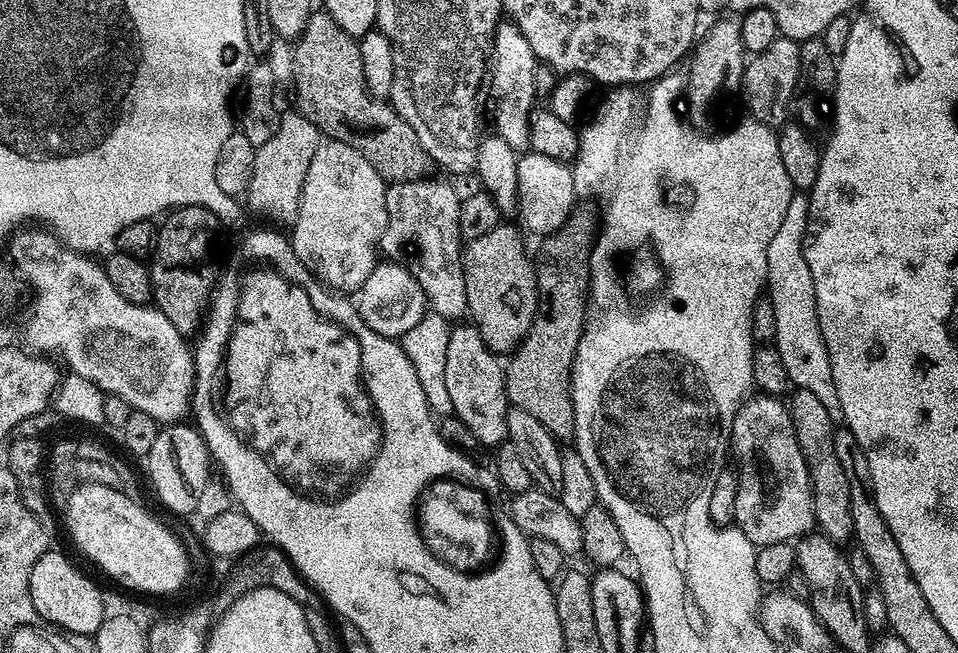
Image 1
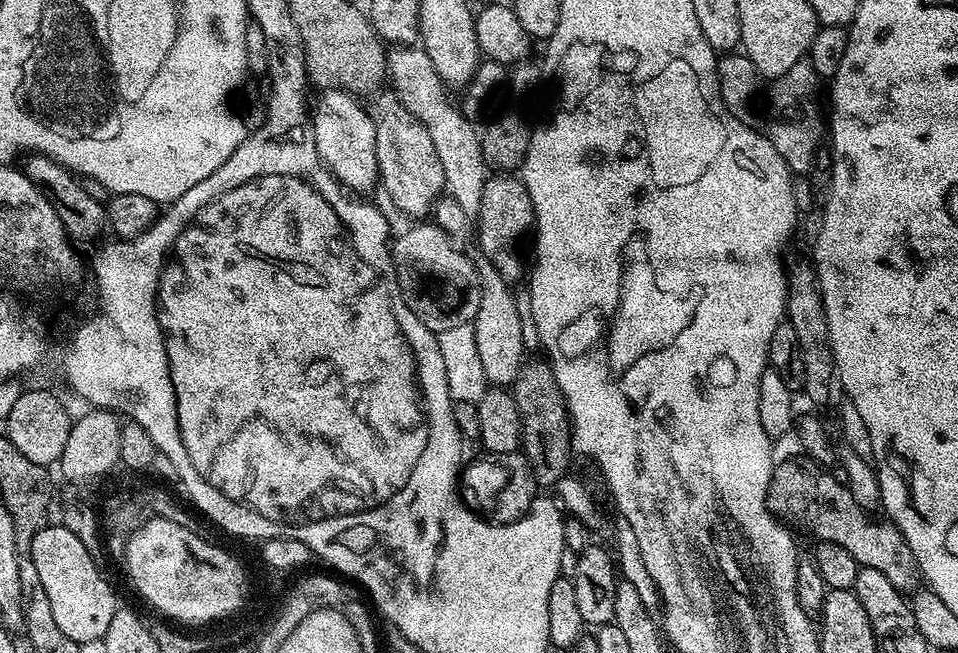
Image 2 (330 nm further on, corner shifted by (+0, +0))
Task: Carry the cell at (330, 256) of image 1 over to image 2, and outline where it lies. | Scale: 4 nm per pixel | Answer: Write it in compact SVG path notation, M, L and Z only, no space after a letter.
M337 88L321 91L317 96L320 97L317 100L315 97L310 115L320 161L345 189L356 194L364 194L364 191L368 187L371 189L378 180L376 127L372 121L371 111L365 105L363 108L353 93L343 92Z

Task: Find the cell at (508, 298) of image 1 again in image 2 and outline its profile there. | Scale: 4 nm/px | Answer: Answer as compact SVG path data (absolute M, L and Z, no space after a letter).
M492 174L487 177L482 186L478 240L480 236L480 248L484 251L483 259L492 263L509 282L515 282L520 276L520 256L516 253L516 243L527 232L529 235L535 218L528 188L519 175Z

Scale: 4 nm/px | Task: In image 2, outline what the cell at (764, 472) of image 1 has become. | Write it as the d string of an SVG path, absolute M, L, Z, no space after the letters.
M799 459L784 460L781 464L779 461L773 467L768 491L768 508L773 516L793 529L805 528L813 532L817 541L825 540L842 546L859 567L879 570L890 578L899 592L911 593L914 588L912 583L918 580L918 569L910 546L906 546L906 538L902 538L899 530L887 519L876 521L871 511L858 506L843 479L835 480L829 469L820 467L810 459Z

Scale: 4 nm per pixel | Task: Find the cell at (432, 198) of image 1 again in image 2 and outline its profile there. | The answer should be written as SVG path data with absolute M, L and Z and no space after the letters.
M392 90L371 97L370 111L376 127L378 180L394 198L394 206L413 218L424 218L433 211L438 197L445 191L442 164L427 134L426 126L402 106Z

